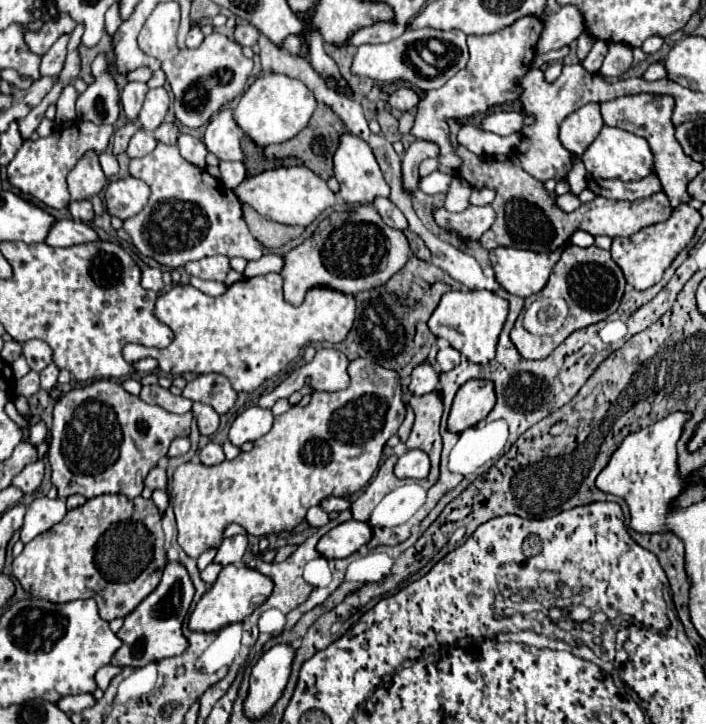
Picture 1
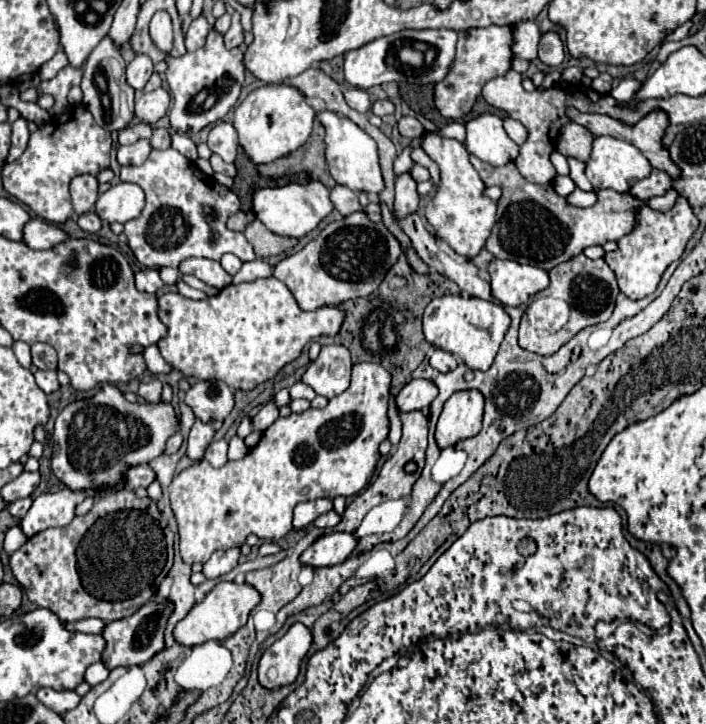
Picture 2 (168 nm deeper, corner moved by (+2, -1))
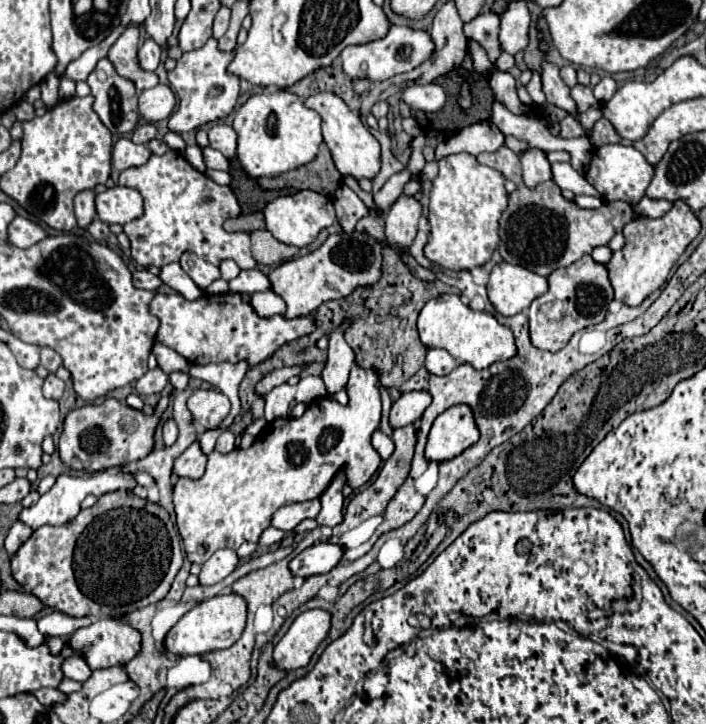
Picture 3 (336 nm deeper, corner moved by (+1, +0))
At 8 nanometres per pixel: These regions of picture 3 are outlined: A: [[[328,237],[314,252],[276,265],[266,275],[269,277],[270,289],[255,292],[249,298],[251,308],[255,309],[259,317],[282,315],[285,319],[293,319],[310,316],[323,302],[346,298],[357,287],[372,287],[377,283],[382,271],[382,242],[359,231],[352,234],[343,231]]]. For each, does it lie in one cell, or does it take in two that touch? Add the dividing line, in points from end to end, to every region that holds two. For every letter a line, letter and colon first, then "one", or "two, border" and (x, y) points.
A: two, border (270, 289), (283, 301), (285, 306), (282, 314)

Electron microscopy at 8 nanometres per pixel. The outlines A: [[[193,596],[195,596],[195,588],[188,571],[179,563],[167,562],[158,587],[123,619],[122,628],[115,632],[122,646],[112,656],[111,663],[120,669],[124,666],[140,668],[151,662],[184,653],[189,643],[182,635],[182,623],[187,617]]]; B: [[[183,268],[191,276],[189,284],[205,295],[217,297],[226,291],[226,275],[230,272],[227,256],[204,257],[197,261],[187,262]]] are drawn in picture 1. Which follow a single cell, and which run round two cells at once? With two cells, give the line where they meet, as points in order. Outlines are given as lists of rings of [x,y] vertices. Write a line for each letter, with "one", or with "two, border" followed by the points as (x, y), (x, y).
A: one
B: two, border (191, 277), (195, 276), (202, 279), (224, 282)

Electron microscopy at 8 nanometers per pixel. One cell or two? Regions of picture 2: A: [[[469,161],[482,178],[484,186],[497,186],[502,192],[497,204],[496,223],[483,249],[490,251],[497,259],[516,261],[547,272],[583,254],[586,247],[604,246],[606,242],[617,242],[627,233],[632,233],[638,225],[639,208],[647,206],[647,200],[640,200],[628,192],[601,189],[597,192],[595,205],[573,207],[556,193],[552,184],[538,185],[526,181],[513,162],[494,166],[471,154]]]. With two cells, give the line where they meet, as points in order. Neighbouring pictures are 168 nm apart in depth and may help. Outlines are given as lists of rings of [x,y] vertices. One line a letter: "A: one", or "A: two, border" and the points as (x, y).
A: one

